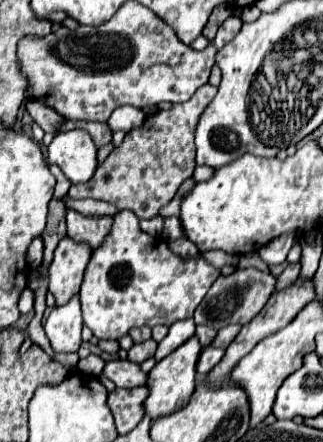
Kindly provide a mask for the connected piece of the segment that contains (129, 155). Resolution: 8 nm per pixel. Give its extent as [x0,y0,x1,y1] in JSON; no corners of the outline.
[68,83,216,219]

